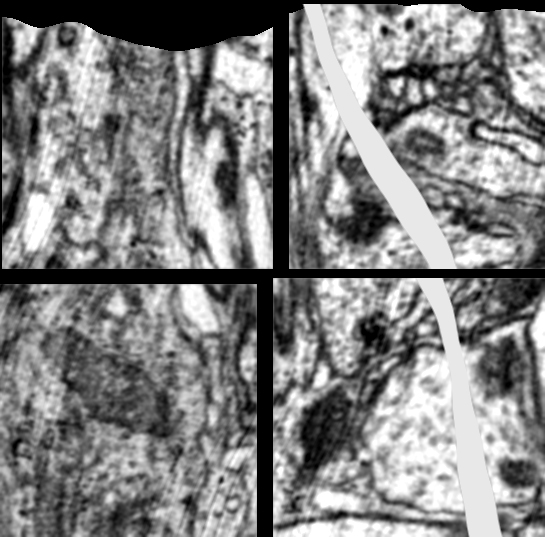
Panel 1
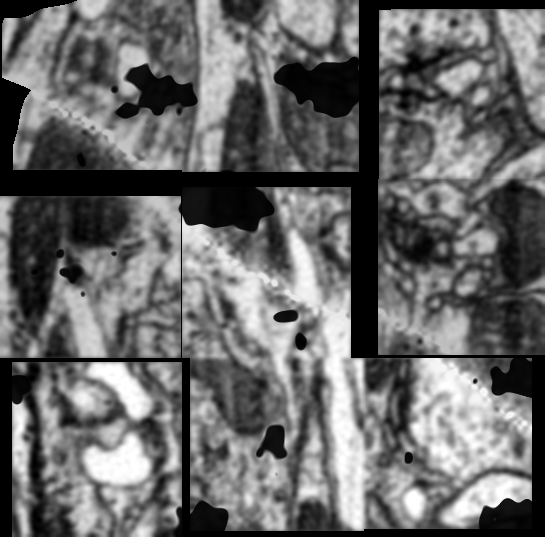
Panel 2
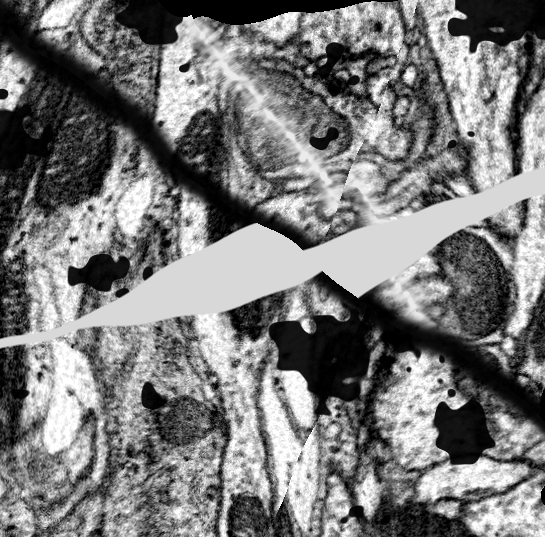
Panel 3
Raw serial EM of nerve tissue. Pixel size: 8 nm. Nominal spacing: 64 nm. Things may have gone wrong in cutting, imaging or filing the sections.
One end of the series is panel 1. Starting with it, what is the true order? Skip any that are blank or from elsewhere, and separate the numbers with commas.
1, 2, 3

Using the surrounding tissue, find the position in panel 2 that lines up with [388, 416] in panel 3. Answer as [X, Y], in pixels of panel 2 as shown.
[420, 424]

